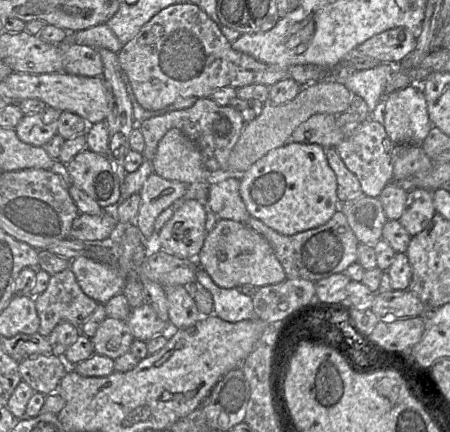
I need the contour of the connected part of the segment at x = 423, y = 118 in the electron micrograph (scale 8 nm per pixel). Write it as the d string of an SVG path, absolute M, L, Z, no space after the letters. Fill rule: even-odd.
M408 86L384 99L382 124L395 145L421 145L432 124L420 86Z

